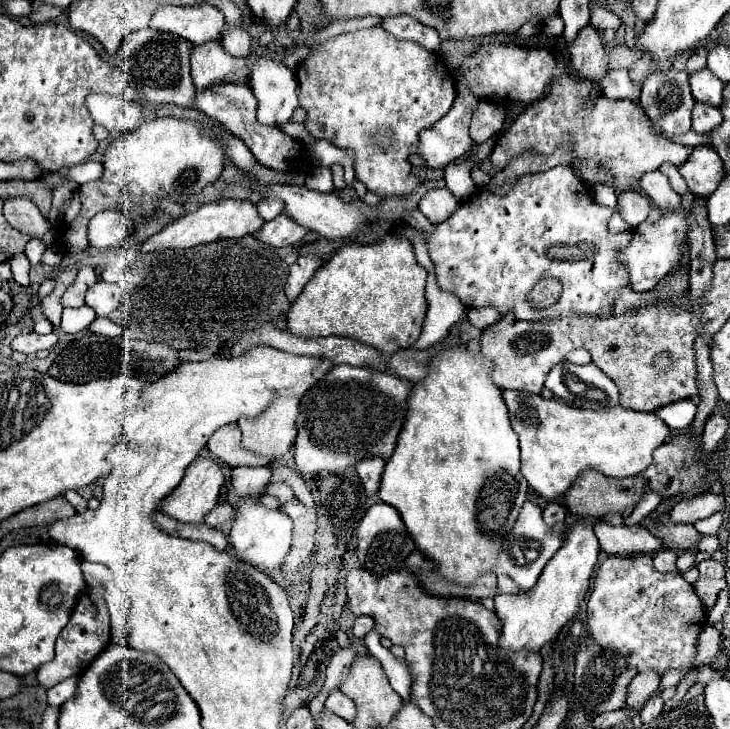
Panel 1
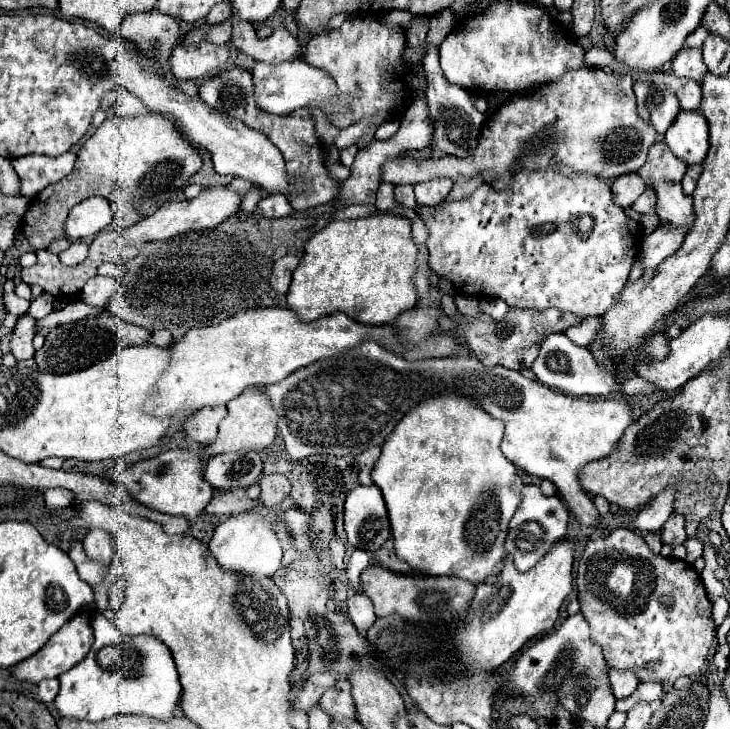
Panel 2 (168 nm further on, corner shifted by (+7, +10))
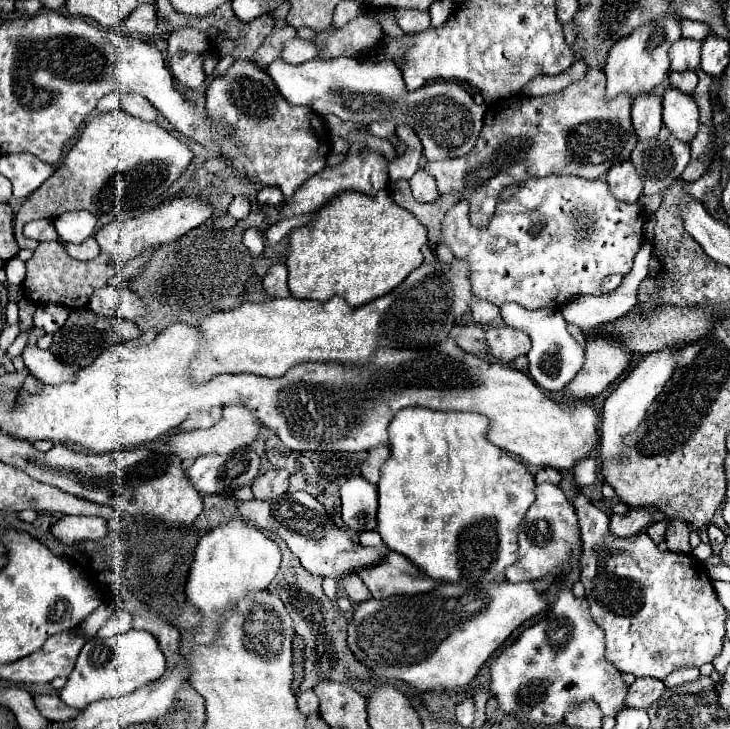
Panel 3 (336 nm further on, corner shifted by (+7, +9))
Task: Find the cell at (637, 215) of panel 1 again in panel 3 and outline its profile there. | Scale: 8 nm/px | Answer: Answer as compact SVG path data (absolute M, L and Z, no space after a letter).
M630 160L614 164L606 174L606 182L612 194L622 202L636 202L642 196L642 180Z

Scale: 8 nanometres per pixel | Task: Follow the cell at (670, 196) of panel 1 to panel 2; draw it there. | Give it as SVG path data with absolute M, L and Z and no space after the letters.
M658 181L652 185L658 203L656 203L656 213L658 217L670 225L678 227L692 227L694 221L694 207L692 207L692 197L686 197L682 193L680 183L670 183L670 181Z

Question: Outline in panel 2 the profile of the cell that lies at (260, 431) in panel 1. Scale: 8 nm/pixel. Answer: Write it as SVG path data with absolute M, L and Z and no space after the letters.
M256 387L248 389L248 393L242 393L242 397L230 401L228 417L220 425L218 441L214 441L214 445L208 445L206 449L210 455L230 453L230 451L260 451L274 443L276 425L278 425L278 413L274 411L270 397Z

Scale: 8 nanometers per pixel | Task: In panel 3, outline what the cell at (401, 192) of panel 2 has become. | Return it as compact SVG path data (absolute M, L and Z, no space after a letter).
M398 126L396 134L406 144L406 152L388 162L388 174L394 180L400 180L400 178L410 180L412 174L418 170L418 160L422 156L422 144L418 142L418 136L412 130L408 130L406 126Z

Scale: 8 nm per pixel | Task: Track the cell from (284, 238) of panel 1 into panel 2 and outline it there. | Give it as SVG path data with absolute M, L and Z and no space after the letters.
M268 195L264 197L260 203L258 203L258 209L262 213L262 217L266 219L282 219L282 217L288 217L292 215L292 207L290 207L290 201L282 195Z

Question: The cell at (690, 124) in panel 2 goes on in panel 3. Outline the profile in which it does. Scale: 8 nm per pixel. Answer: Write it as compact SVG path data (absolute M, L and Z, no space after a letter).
M666 88L662 96L662 122L682 142L690 142L700 124L700 112L690 94Z

